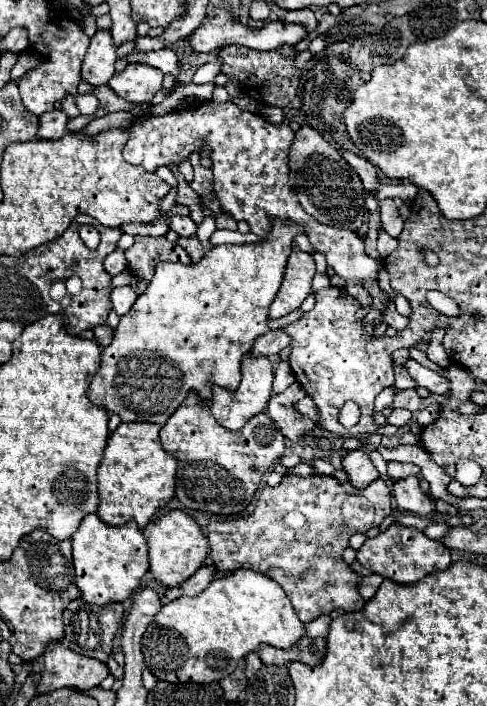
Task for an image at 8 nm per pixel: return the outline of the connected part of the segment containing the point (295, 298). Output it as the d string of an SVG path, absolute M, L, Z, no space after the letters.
M293 247L293 253L285 267L285 277L281 289L273 303L269 305L271 319L279 319L299 309L305 297L311 293L311 279L315 275L315 261L309 253L303 253L299 247Z

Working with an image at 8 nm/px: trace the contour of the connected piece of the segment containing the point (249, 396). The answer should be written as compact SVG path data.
M243 357L241 363L241 385L235 393L229 393L227 389L213 389L213 403L211 403L211 413L217 419L219 425L223 425L229 431L237 431L241 429L251 417L255 417L257 413L263 413L267 409L267 403L271 399L271 383L273 383L273 365L267 357L261 359L251 359L251 357Z

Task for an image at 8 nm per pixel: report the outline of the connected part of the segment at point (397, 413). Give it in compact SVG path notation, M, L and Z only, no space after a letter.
M393 409L393 413L389 415L387 421L393 423L393 425L397 425L397 427L403 427L403 425L411 423L411 417L413 417L413 413L407 411L407 409Z

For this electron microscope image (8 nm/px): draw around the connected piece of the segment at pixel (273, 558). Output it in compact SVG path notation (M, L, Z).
M285 475L281 485L263 487L257 509L247 519L213 521L207 525L213 565L219 571L253 569L271 577L283 587L303 623L333 609L361 611L365 601L357 589L359 575L341 557L351 537L341 517L341 503L347 495L367 497L375 507L379 523L391 515L391 489L381 477L357 491L349 483L339 483L335 477Z

